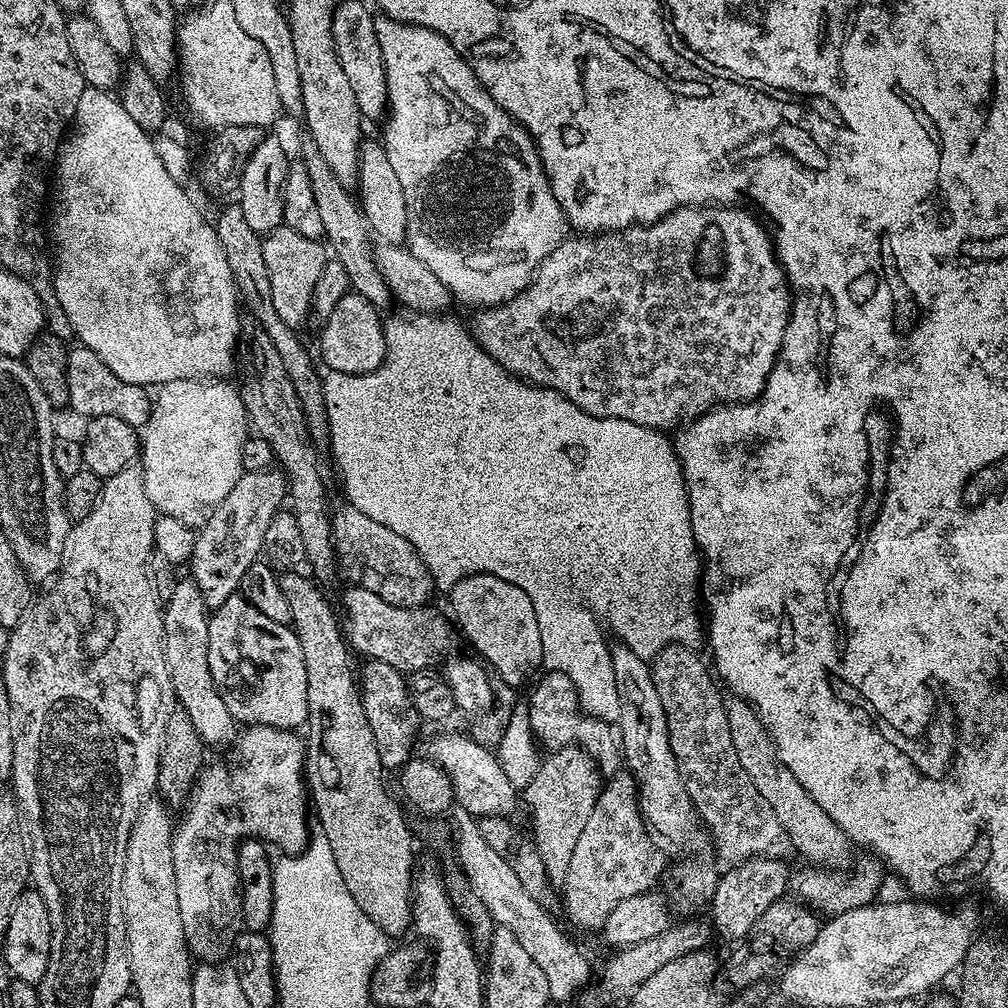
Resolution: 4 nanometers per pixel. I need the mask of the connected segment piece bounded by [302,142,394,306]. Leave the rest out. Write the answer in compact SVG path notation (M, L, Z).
M311 142L305 144L302 163L306 166L310 176L310 190L314 190L314 202L317 203L318 214L322 217L323 239L326 241L327 247L334 253L335 259L340 260L342 266L345 267L346 274L349 275L351 291L357 292L362 298L366 298L377 306L393 303L392 292L388 289L388 284L382 278L376 265L370 229L364 221L364 214L360 210L359 203L353 198L353 195L351 198L348 194L349 189L338 182L334 170L330 170L330 166L326 166L326 158L322 158L322 154L316 149L315 144Z

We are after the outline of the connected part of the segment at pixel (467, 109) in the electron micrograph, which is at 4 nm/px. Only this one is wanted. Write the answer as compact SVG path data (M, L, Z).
M383 14L376 16L376 33L382 46L382 58L386 62L388 91L388 111L383 121L385 124L382 143L386 150L386 158L390 158L390 166L394 166L394 174L398 177L398 183L402 185L402 194L406 198L406 247L414 254L414 258L418 258L418 262L434 270L438 282L445 284L457 301L461 300L464 304L480 304L476 306L505 304L508 300L513 300L530 283L544 258L550 255L570 232L568 219L564 217L558 198L554 198L548 175L540 165L536 144L527 130L516 123L509 112L502 110L498 102L494 102L491 94L478 82L467 59L458 50L454 50L454 46L446 37L417 24L402 24L399 20L392 20Z

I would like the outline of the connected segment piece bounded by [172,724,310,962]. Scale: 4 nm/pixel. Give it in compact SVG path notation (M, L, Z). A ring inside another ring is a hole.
M253 724L243 729L244 733L236 740L236 765L233 768L209 768L204 766L200 769L195 783L188 792L188 798L182 805L181 816L174 824L172 833L172 853L174 854L174 882L178 882L178 910L182 914L182 930L184 937L188 939L188 951L200 962L220 962L223 956L233 951L236 946L236 937L242 931L244 919L242 918L242 902L240 901L240 875L236 865L236 850L240 846L241 840L249 838L253 840L263 840L265 845L273 846L277 844L284 854L295 854L308 847L310 827L310 792L306 787L306 748L296 737L295 731L286 728L271 728L265 724Z

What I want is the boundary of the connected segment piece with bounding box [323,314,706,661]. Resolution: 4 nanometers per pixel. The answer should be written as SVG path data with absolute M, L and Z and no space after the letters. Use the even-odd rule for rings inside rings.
M449 314L404 315L408 316L392 316L383 321L386 354L374 371L366 374L328 372L323 377L328 443L332 460L340 471L340 480L344 483L344 492L348 495L345 496L347 503L362 510L366 518L382 522L382 526L394 530L394 534L402 534L402 538L406 538L406 542L410 542L420 555L437 589L451 590L462 578L473 576L476 572L489 572L491 576L512 583L520 580L520 568L524 568L524 572L532 572L532 568L536 568L532 576L540 576L540 580L544 580L544 576L548 576L548 580L552 580L552 576L572 580L572 584L584 592L580 600L612 627L619 643L634 650L634 654L643 660L651 661L667 644L699 649L706 636L706 624L698 603L698 593L702 588L702 557L692 536L688 487L673 441L669 437L667 440L663 431L638 426L622 418L586 414L554 389L537 388L527 380L511 376L503 366L494 362L494 358L490 358L490 354L486 354L486 350L482 350L471 331L465 325L463 328ZM512 540L516 540L516 544L528 544L528 548L524 548L524 556L528 556L528 560L512 560Z

